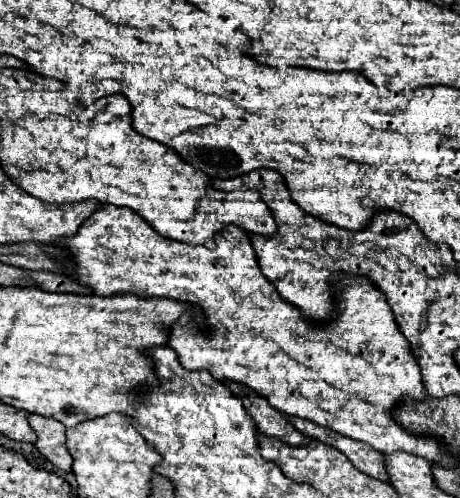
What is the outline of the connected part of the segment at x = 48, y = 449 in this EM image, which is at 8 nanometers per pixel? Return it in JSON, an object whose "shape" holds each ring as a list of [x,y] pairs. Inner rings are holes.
{"shape":[[[30,416],[30,428],[34,428],[38,440],[36,448],[38,452],[52,462],[56,468],[70,472],[72,470],[72,460],[70,454],[66,452],[66,428],[58,424],[56,420],[44,418],[44,416]]]}

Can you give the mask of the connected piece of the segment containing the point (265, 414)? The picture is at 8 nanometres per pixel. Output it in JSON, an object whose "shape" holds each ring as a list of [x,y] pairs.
{"shape":[[[224,380],[222,382],[226,388],[230,388],[230,392],[242,400],[246,412],[252,416],[256,428],[266,434],[266,436],[274,436],[274,438],[280,438],[284,440],[286,444],[294,444],[294,446],[300,446],[300,444],[308,444],[310,438],[308,436],[302,436],[292,424],[290,420],[286,418],[286,414],[278,412],[276,408],[270,408],[270,404],[266,404],[266,400],[262,400],[262,396],[258,396],[256,392],[250,392],[250,388],[246,388],[244,384],[238,384],[238,382],[230,382],[230,380]]]}

